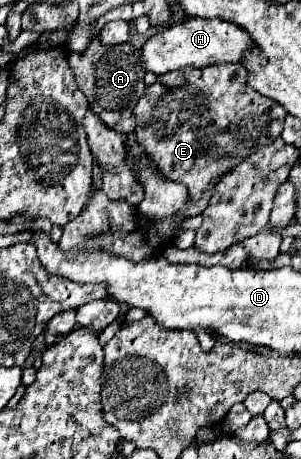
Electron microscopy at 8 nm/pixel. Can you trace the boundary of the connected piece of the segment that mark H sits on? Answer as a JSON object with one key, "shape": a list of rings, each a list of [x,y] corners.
{"shape":[[[188,17],[182,23],[176,23],[156,35],[152,35],[142,45],[142,67],[156,75],[166,71],[178,71],[182,67],[194,65],[204,67],[210,63],[238,63],[242,53],[250,47],[250,37],[240,27],[222,21],[222,19],[202,19],[202,17]]]}

